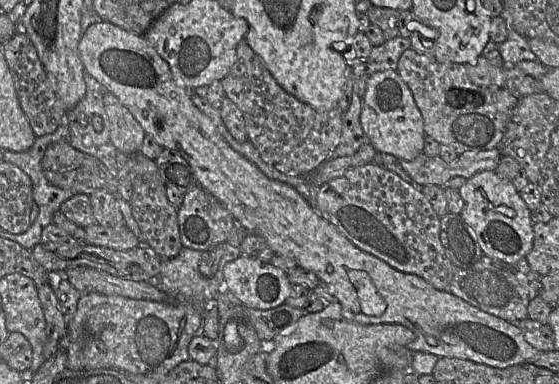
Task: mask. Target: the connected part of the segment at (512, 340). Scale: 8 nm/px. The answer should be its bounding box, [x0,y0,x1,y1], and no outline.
[78,21,541,368]

